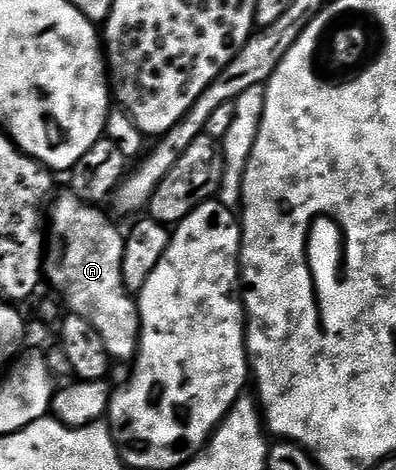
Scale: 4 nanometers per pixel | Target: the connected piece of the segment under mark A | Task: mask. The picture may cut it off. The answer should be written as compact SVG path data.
M65 191L65 193L57 192L54 200L51 202L50 208L46 213L47 229L46 229L46 248L44 250L44 272L43 276L57 289L58 292L64 296L63 304L68 304L67 312L69 314L86 319L86 323L90 323L94 327L94 331L98 331L98 335L102 338L102 343L106 343L106 351L109 358L113 362L116 361L128 361L131 362L135 358L137 351L140 350L140 306L137 298L133 294L128 292L128 289L124 285L124 276L122 275L122 259L124 258L124 243L126 240L125 234L120 233L120 229L111 221L113 218L109 216L107 212L103 213L103 208L100 205L90 205L87 201L84 201L74 192Z

